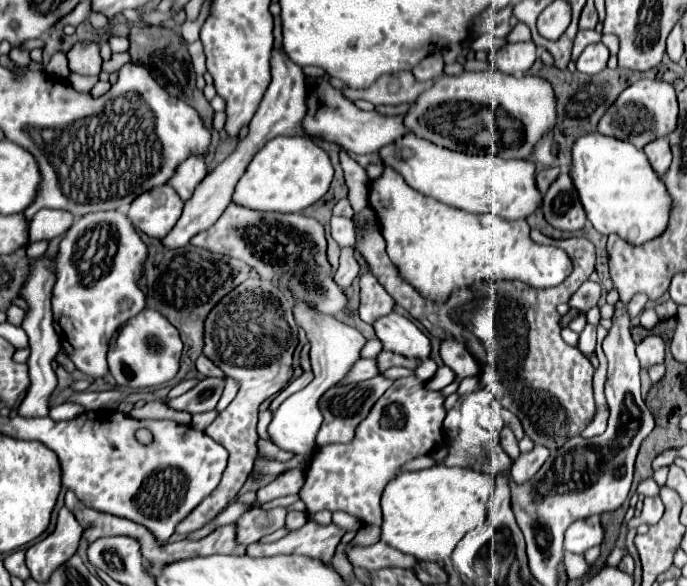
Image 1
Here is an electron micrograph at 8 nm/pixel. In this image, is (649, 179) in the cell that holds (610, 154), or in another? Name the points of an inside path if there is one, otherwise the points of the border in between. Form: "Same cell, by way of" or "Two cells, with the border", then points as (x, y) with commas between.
Same cell, by way of (629, 172)

